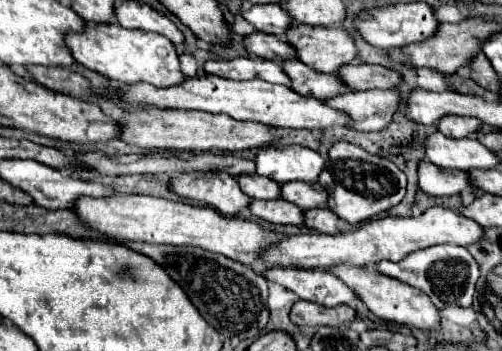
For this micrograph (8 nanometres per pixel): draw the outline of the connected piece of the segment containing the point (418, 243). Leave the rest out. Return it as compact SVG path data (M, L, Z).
M434 206L422 212L418 218L412 218L412 216L410 218L396 218L396 216L374 218L352 232L288 236L288 238L282 238L280 244L268 248L268 252L262 256L262 262L264 262L264 268L272 268L272 266L324 268L324 266L332 266L340 262L346 262L350 266L372 266L382 260L398 262L410 252L422 250L434 244L468 246L468 244L474 244L476 240L482 240L482 234L484 234L482 226L478 226L474 220L462 216L460 212Z

